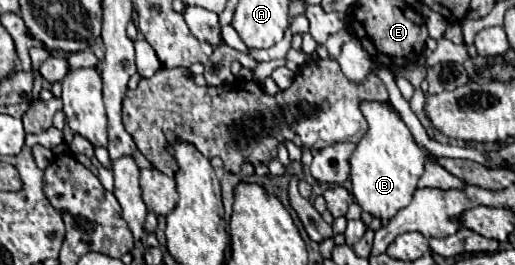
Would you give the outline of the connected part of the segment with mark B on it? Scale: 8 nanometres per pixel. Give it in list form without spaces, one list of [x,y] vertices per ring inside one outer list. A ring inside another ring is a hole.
[[[363,102],[361,112],[369,122],[369,132],[361,138],[351,156],[353,196],[357,204],[371,216],[389,220],[411,202],[417,182],[423,176],[425,154],[417,146],[401,116],[389,104]]]

